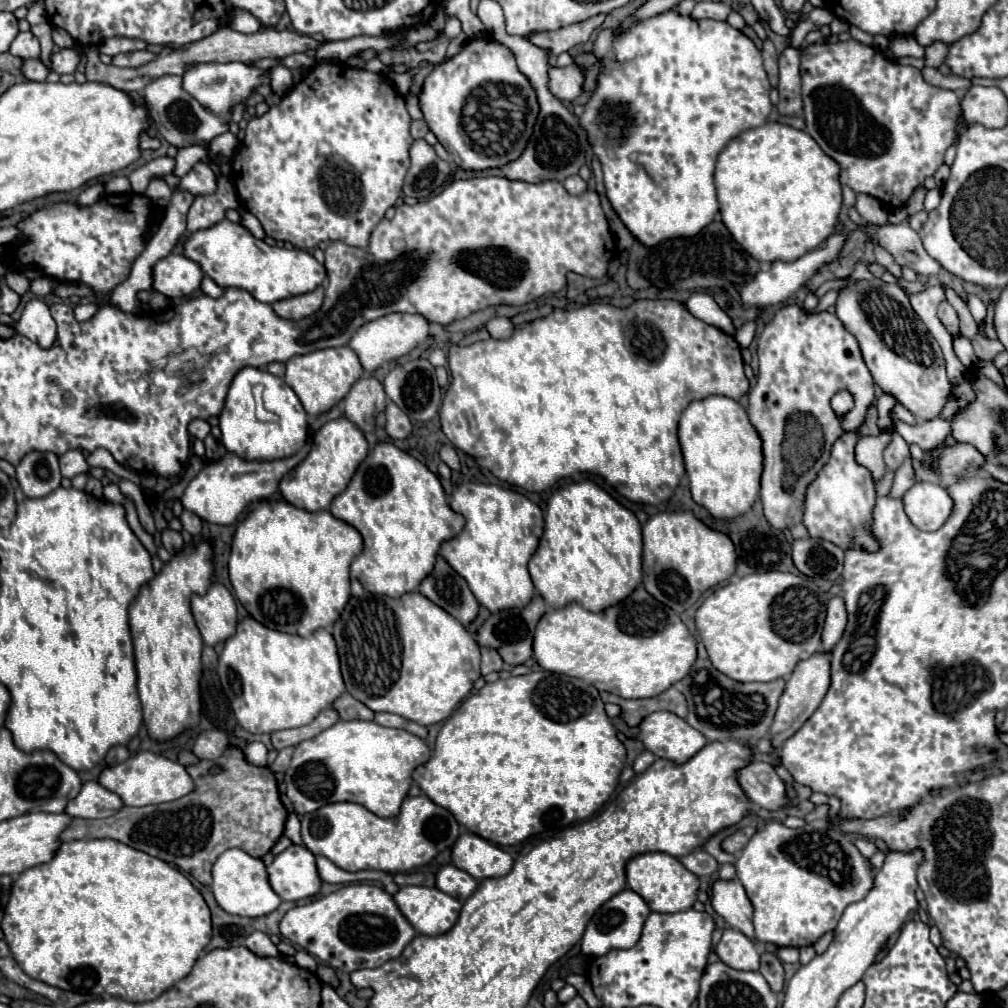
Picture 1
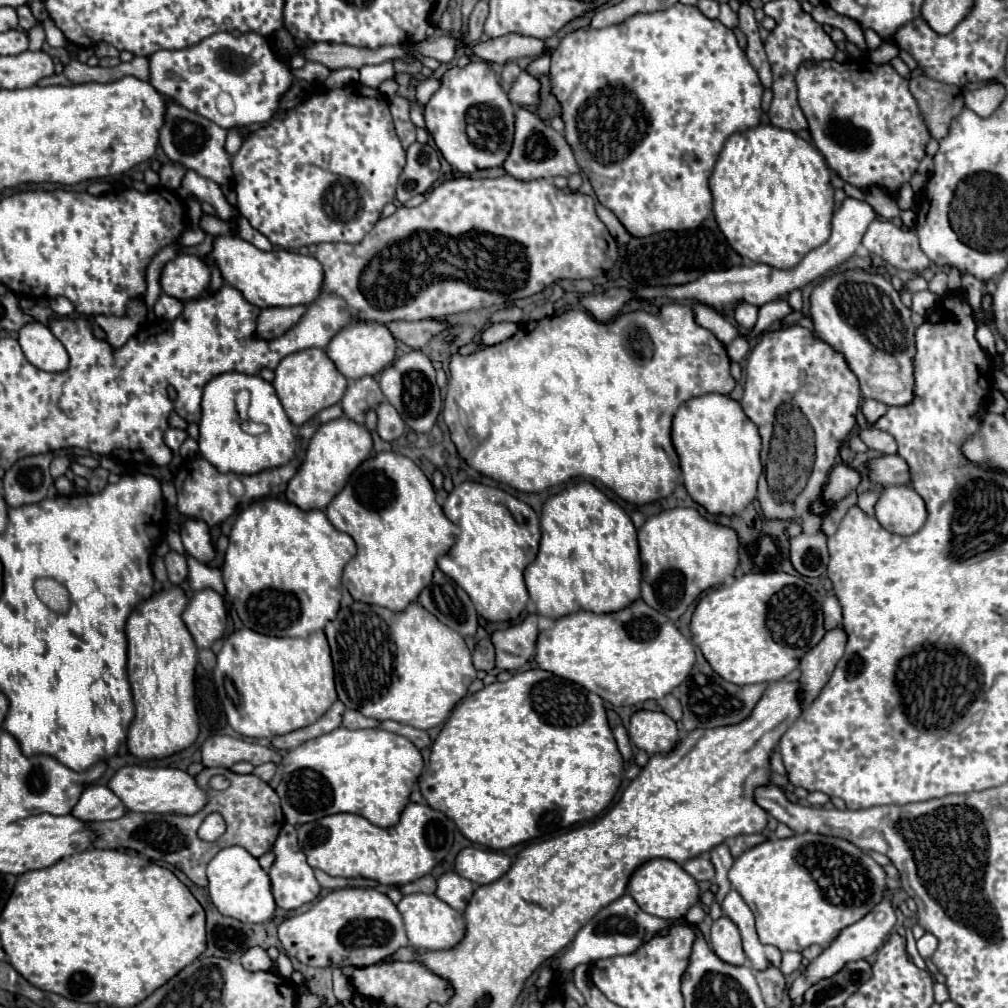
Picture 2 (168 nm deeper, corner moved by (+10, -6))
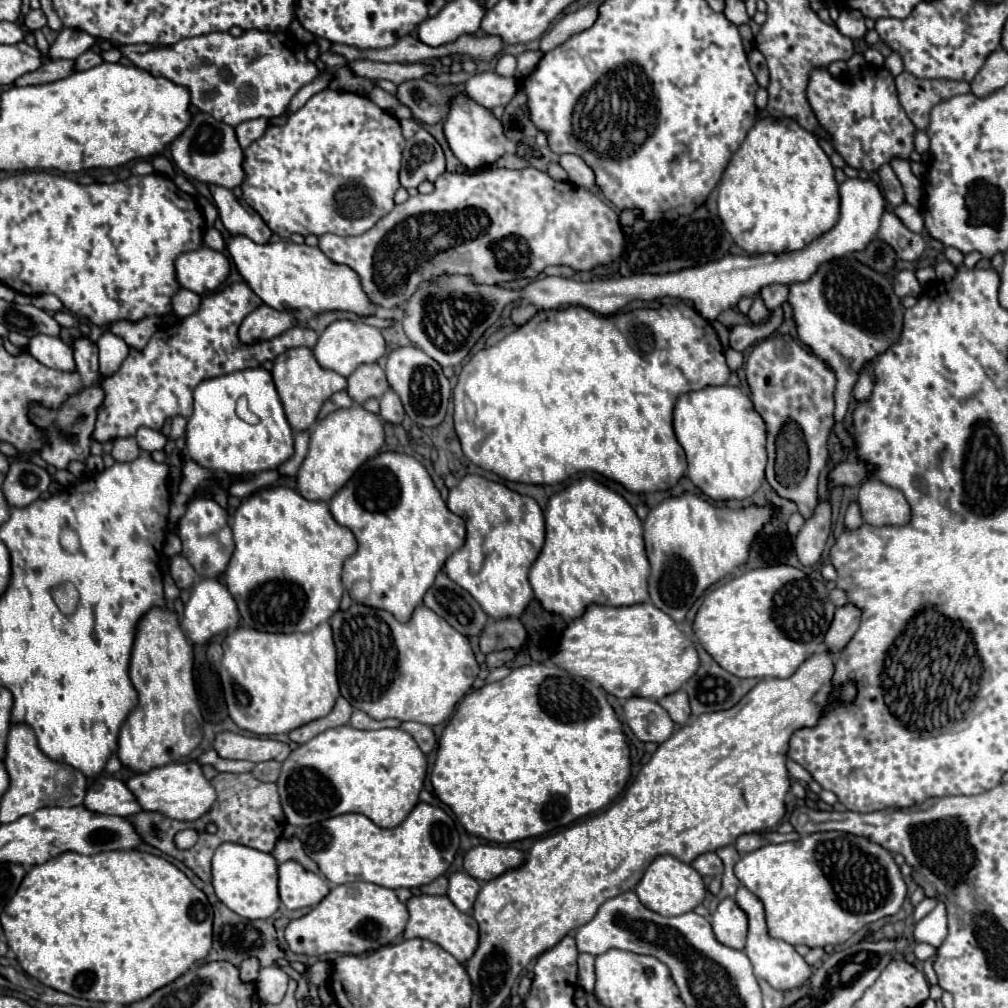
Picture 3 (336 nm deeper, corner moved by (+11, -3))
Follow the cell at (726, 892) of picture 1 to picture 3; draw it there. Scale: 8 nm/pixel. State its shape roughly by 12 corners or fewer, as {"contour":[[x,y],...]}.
{"contour":[[746,887],[734,901],[748,915],[744,953],[758,979],[790,991],[810,965],[766,933],[764,907]]}

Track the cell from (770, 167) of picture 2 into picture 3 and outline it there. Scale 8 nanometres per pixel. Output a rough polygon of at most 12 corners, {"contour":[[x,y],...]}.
{"contour":[[760,119],[718,183],[750,253],[790,253],[838,221],[816,137]]}

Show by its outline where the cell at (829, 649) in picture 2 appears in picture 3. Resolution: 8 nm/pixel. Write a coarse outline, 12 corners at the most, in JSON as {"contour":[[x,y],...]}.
{"contour":[[836,609],[824,637],[826,651],[838,655],[860,625],[860,609]]}

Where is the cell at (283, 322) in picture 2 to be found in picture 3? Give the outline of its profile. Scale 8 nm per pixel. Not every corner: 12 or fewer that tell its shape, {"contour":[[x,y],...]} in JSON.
{"contour":[[260,305],[240,325],[242,343],[268,341],[296,325],[296,313]]}

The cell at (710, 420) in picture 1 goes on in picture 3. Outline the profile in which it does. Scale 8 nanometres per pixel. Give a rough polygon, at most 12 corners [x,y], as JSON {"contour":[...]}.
{"contour":[[738,387],[680,395],[690,481],[742,501],[762,485],[766,425]]}

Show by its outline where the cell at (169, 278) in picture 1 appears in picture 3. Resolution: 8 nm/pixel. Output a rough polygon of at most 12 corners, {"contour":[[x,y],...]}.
{"contour":[[200,247],[178,255],[176,281],[204,295],[230,273],[224,253]]}

